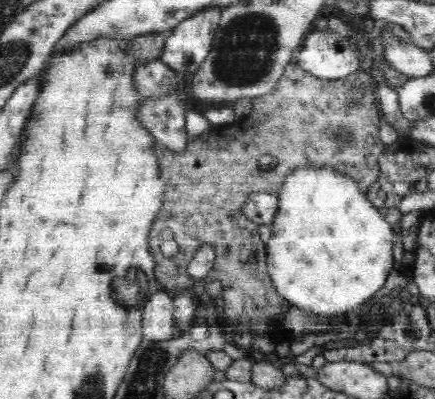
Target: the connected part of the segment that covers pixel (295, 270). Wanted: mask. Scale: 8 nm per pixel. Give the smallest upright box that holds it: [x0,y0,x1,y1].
[265,167,394,316]

